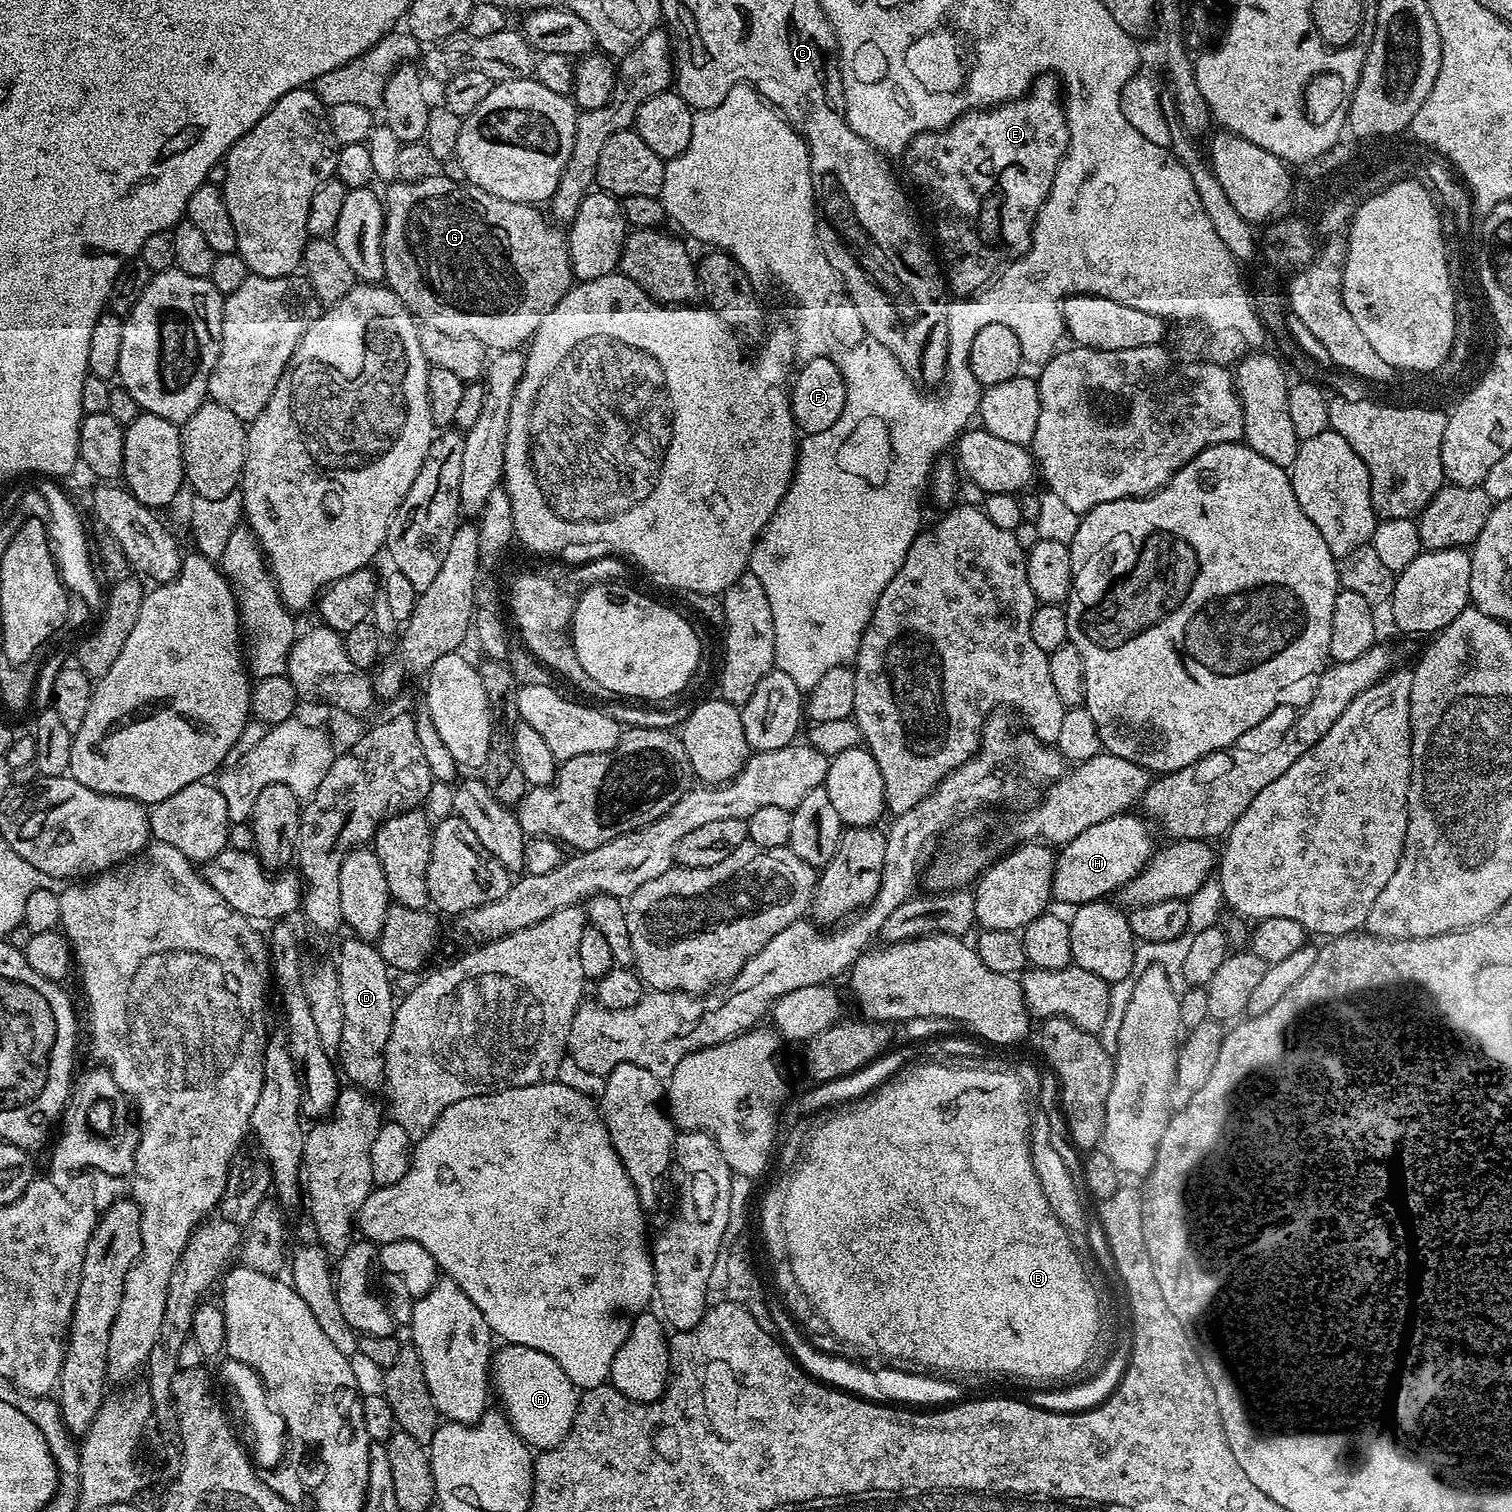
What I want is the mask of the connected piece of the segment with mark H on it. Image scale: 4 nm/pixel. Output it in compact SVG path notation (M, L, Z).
M1132 815L1106 818L1106 822L1082 830L1078 838L1056 852L1052 894L1057 901L1079 906L1111 897L1111 892L1112 895L1119 893L1126 882L1133 880L1147 866L1154 851L1149 825L1139 815Z

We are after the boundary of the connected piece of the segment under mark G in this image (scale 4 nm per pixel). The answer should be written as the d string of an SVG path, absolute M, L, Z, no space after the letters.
M442 174L435 176L427 176L425 180L419 180L413 184L405 184L403 182L392 182L387 185L388 193L383 193L382 199L384 201L384 233L382 234L382 262L384 263L384 280L387 287L391 288L396 293L396 297L404 303L404 305L412 311L412 315L416 317L417 321L423 327L433 328L434 330L442 330L442 334L454 334L458 338L478 338L478 342L482 342L484 347L491 350L493 353L497 352L514 352L523 349L525 345L532 339L532 335L538 330L538 326L542 322L542 318L546 314L550 314L550 310L554 310L554 306L558 306L558 302L562 302L562 298L574 286L574 277L572 275L572 263L570 262L570 254L568 253L568 238L567 235L547 215L540 213L539 207L531 204L523 204L522 202L510 202L506 198L498 198L494 194L486 194L486 190L476 188L474 185L458 180L451 180Z

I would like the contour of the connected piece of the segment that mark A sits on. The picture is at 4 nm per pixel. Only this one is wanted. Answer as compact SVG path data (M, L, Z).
M504 1344L495 1349L490 1365L490 1384L494 1389L495 1399L496 1396L500 1399L499 1407L511 1422L512 1429L521 1436L529 1448L533 1450L553 1448L565 1440L576 1417L579 1393L575 1384L570 1382L570 1378L566 1377L566 1372L554 1358L530 1346Z

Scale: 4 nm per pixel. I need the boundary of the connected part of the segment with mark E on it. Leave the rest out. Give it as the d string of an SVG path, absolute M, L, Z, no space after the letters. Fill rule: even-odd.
M1041 74L1017 100L966 112L948 127L938 132L923 132L908 143L902 163L908 167L913 182L920 187L936 219L934 240L942 257L942 271L949 289L957 297L971 297L1001 269L1028 253L1036 215L1048 200L1050 188L1054 186L1054 174L1058 174L1058 166L1067 149L1068 119L1064 117L1062 84L1052 74Z

